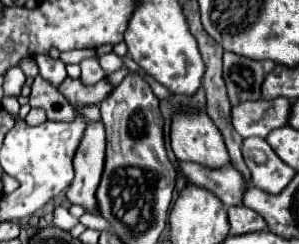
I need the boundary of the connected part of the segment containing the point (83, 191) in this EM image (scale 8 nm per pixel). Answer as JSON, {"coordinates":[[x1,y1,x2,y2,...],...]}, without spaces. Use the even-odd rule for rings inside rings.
{"coordinates":[[86,122,84,136,74,154,74,182,68,188,68,200,72,204,82,204,88,212,96,212,94,192,102,176,104,164,106,132,102,122]]}

